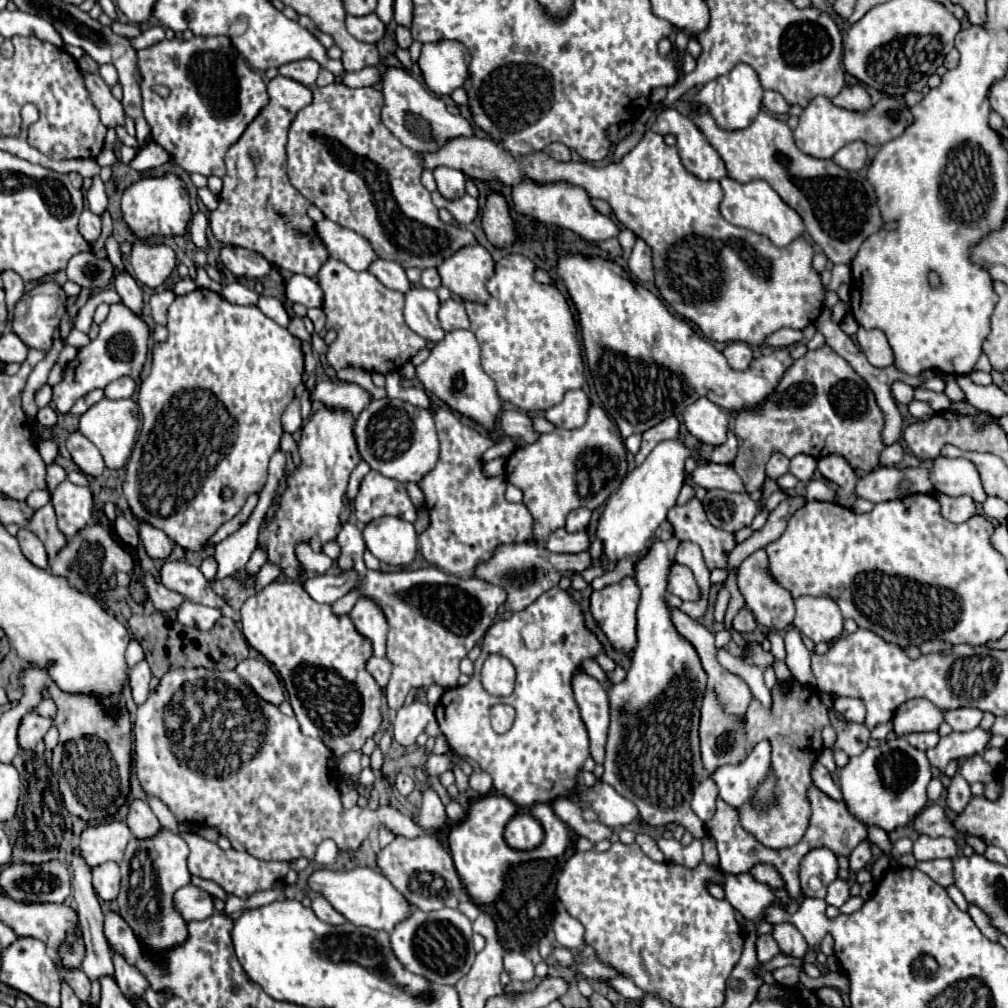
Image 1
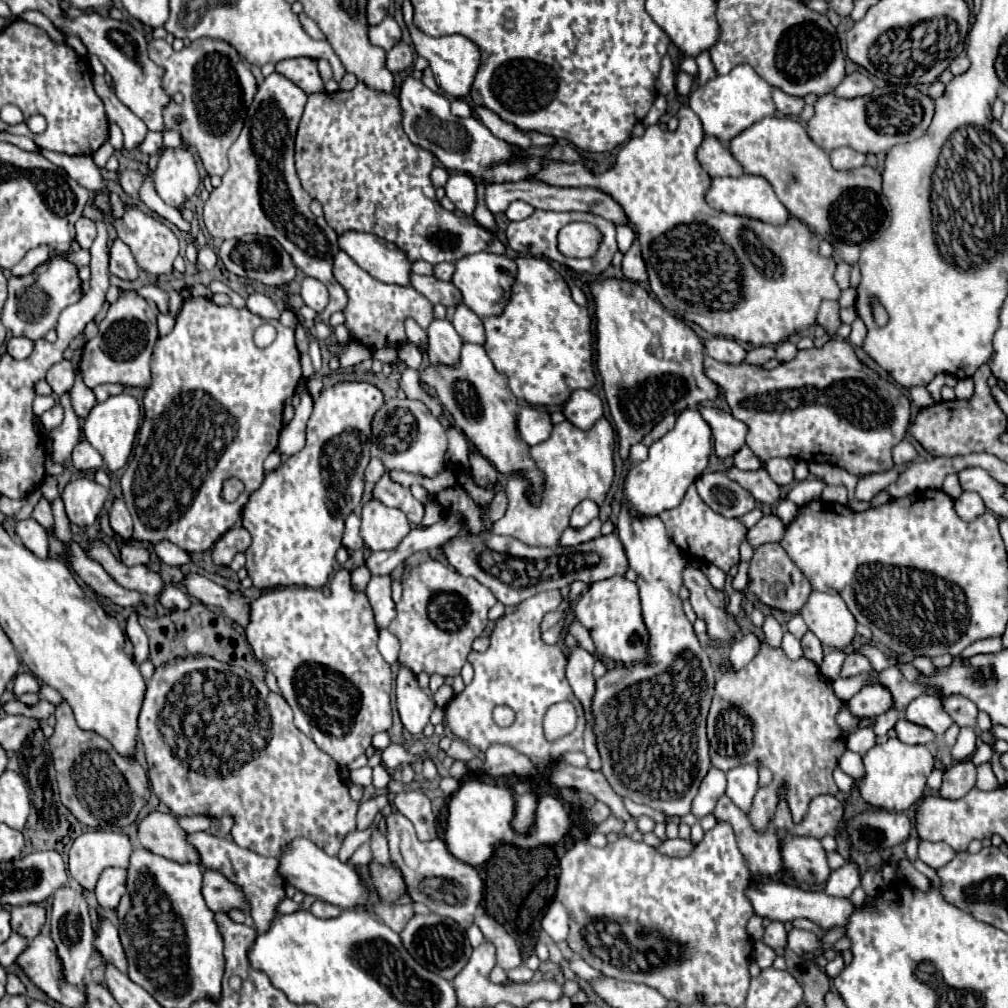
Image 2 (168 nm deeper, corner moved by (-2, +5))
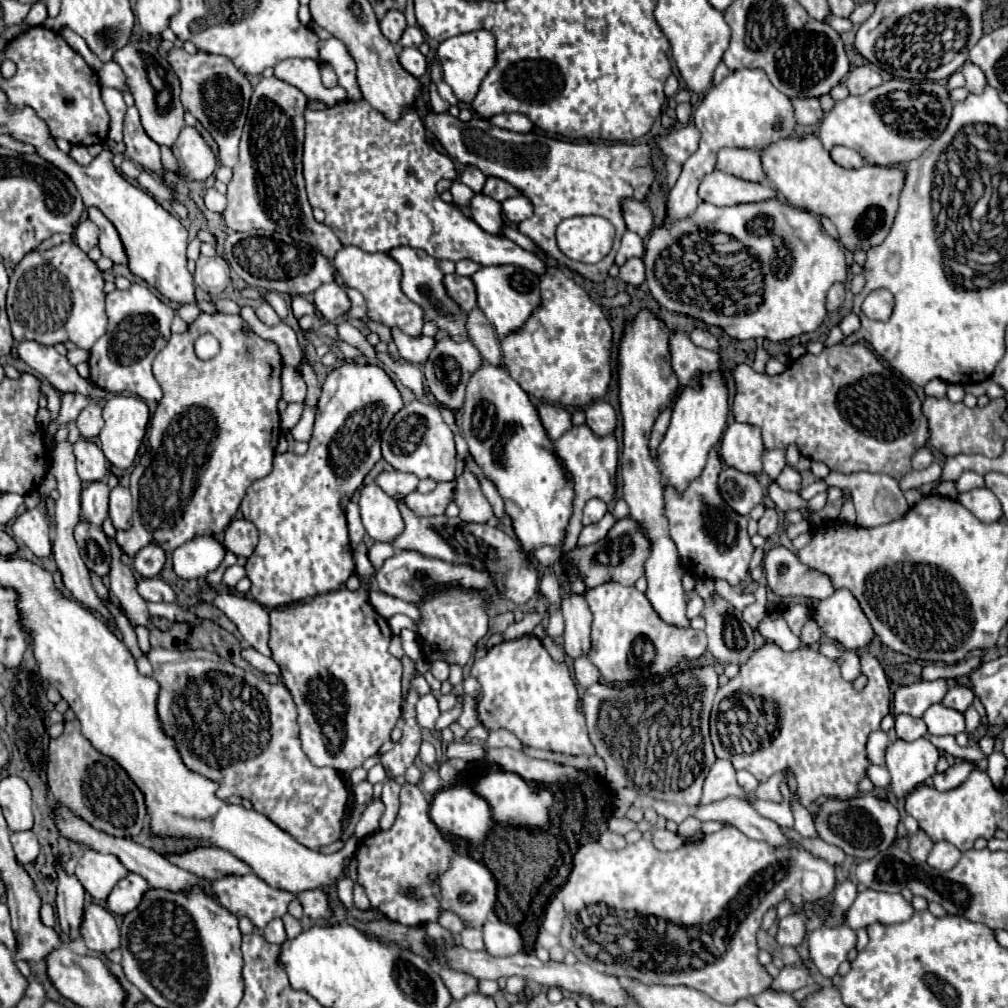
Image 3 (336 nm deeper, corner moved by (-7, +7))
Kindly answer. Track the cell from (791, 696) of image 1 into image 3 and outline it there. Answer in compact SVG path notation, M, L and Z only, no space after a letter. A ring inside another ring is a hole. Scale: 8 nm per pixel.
M766 643L740 667L736 679L722 685L714 697L710 713L710 737L718 759L728 759L736 769L746 769L760 781L770 775L792 769L798 779L800 797L804 801L816 801L818 797L854 797L858 795L858 783L866 777L872 765L866 753L866 741L872 731L880 727L884 715L890 713L892 691L880 661L868 651L860 653L860 673L868 683L856 689L852 681L840 677L838 665L820 655L814 649L800 647L796 651L784 651L778 645Z

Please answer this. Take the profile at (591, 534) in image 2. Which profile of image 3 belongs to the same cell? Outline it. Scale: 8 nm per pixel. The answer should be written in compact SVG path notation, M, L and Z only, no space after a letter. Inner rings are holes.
M606 513L596 525L588 525L588 527L582 529L582 533L580 533L580 537L578 537L578 545L580 545L580 547L586 547L586 545L594 545L596 541L604 539L606 533L612 529L614 523L616 523L614 515L612 515L612 513Z

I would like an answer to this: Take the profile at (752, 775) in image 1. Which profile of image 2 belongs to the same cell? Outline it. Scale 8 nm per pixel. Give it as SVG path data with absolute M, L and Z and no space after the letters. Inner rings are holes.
M747 763L727 771L727 797L743 811L751 807L753 795L759 787L759 763Z

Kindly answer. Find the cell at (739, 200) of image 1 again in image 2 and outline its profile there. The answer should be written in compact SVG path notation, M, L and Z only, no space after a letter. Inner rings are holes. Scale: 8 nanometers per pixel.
M741 175L741 177L715 177L711 189L707 191L707 203L723 213L741 215L749 219L759 219L769 225L783 225L789 219L789 211L777 199L771 183L759 175Z

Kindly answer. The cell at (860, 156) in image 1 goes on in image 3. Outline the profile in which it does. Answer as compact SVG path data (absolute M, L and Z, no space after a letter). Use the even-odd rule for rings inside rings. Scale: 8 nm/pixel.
M834 147L830 151L830 157L834 163L838 163L844 169L860 169L864 165L864 159L860 157L860 153L848 147Z

